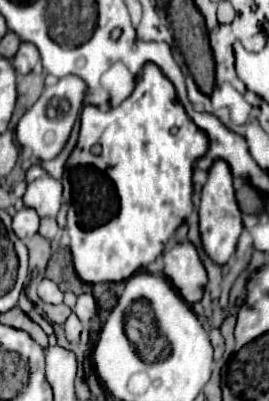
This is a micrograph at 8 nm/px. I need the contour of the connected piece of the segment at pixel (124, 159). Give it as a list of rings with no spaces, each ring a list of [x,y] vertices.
[[[151,62],[145,64],[143,78],[137,80],[133,94],[121,106],[109,108],[107,112],[95,106],[83,108],[77,154],[69,158],[65,170],[71,196],[77,196],[73,198],[73,212],[67,216],[67,228],[71,236],[73,266],[83,282],[121,282],[131,278],[139,268],[155,262],[173,232],[193,210],[191,176],[197,160],[207,154],[207,148],[205,132],[191,122],[177,100],[175,86]]]

